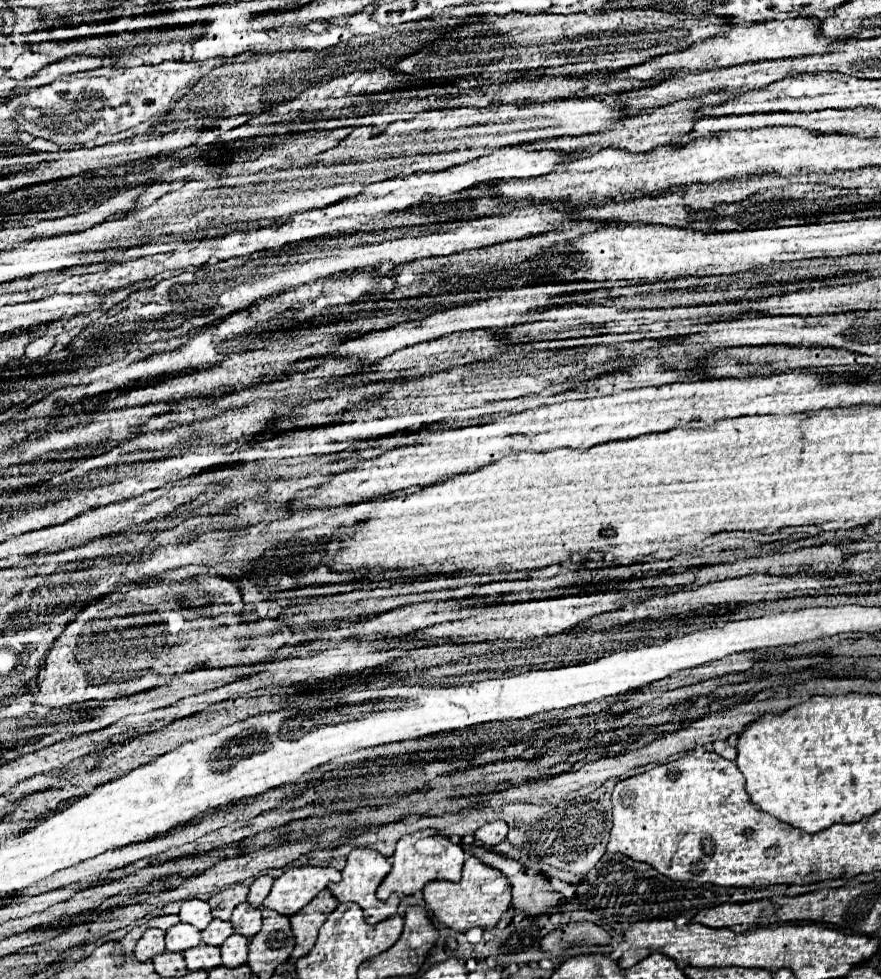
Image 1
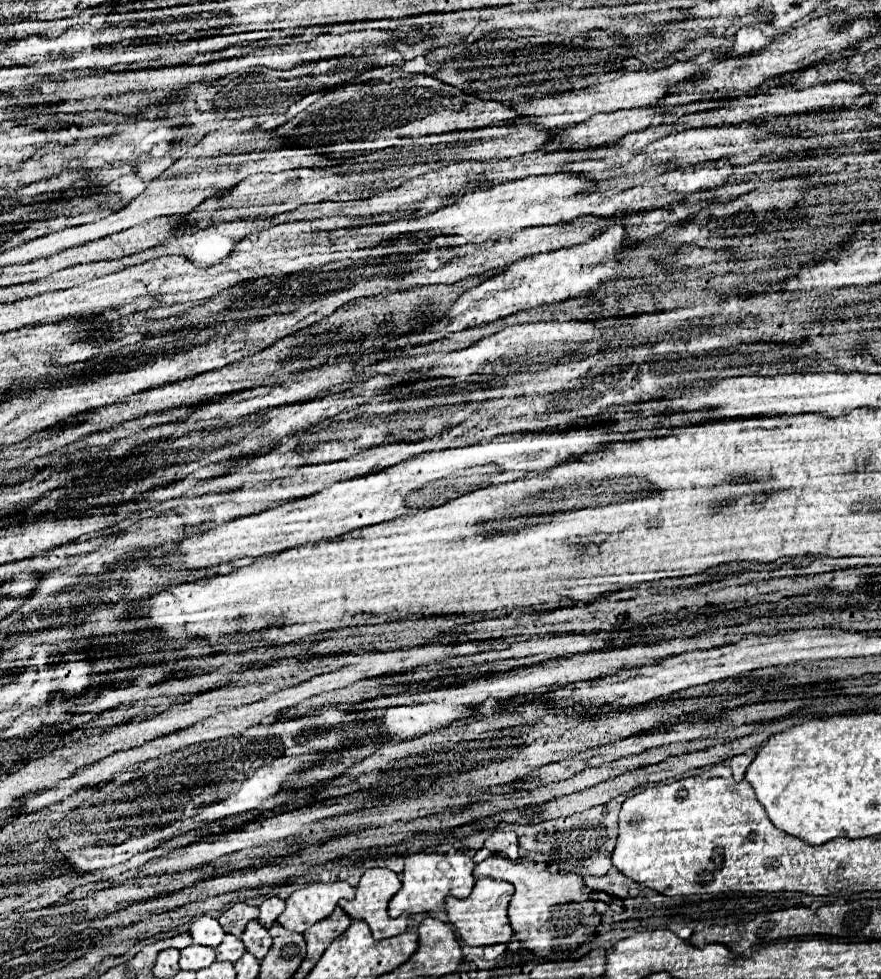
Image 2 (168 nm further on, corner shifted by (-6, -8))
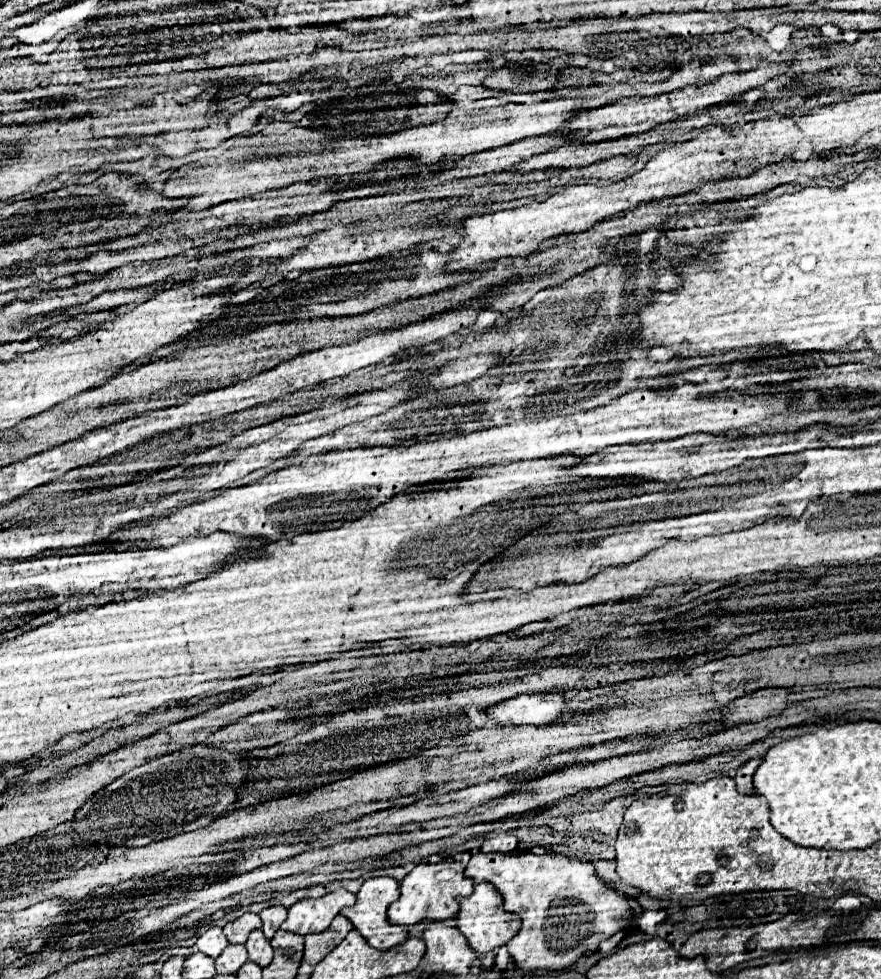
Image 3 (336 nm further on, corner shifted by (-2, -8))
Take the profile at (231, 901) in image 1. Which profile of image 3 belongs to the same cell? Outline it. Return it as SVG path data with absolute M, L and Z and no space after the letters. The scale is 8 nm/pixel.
M243 913L241 917L229 921L223 927L223 933L229 939L229 943L245 943L247 937L249 937L249 933L253 929L259 929L259 927L261 927L259 915L255 915L255 913Z

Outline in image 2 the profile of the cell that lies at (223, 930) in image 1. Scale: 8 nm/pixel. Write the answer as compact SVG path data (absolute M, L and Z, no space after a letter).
M225 935L225 941L215 949L217 953L217 961L231 961L235 963L237 959L243 957L245 953L245 945L241 939L233 937L233 935Z

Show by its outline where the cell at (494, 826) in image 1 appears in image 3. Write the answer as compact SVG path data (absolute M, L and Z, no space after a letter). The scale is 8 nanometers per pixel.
M499 833L499 835L493 835L493 837L487 837L483 841L483 847L481 851L483 853L509 853L517 847L517 837L515 835L509 835L509 833Z

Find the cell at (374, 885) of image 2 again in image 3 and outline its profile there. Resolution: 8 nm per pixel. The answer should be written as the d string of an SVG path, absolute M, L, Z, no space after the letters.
M371 877L361 885L355 905L341 909L341 915L345 915L353 923L353 927L367 939L371 947L385 951L403 943L409 937L405 925L391 925L387 919L387 907L397 899L399 899L399 883L393 877Z

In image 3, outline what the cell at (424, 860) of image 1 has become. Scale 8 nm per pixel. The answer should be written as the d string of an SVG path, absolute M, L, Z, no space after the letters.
M439 861L439 863L419 863L413 867L411 873L405 875L401 881L401 897L389 905L387 915L391 923L397 925L413 925L423 919L429 921L441 921L457 915L459 903L457 897L467 897L473 893L475 883L463 875L465 865L457 861Z

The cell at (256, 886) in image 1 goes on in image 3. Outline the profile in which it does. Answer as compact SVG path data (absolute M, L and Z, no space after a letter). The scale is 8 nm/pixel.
M273 905L273 907L265 907L261 913L259 913L261 921L263 921L263 933L267 939L273 937L273 933L279 929L279 925L283 923L283 919L287 917L287 909L283 905Z

